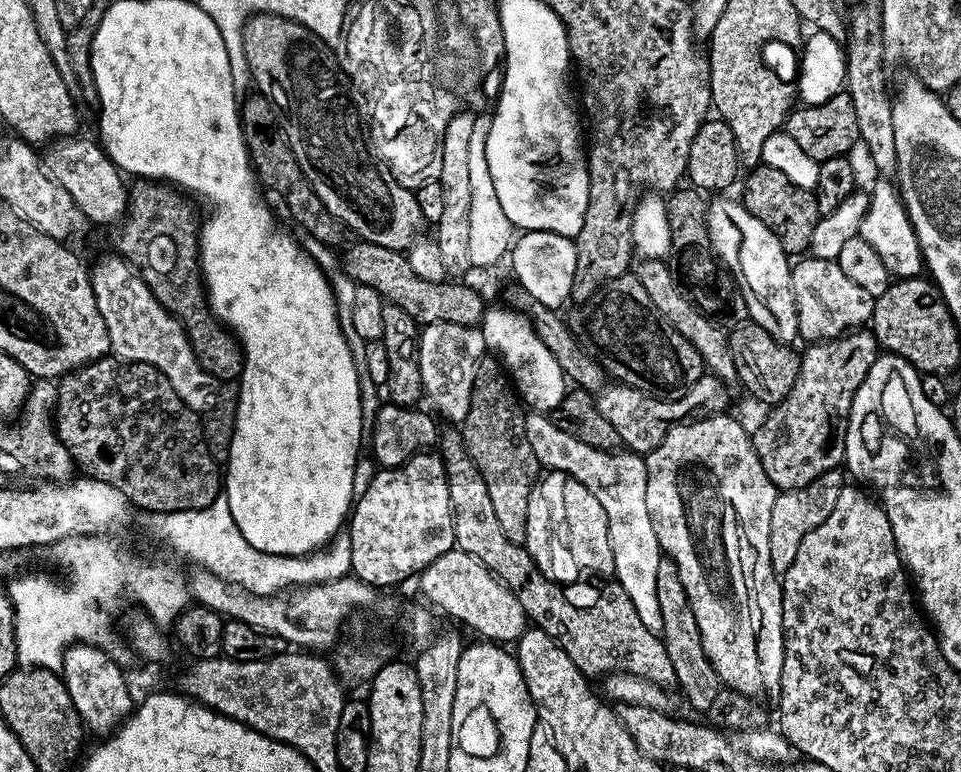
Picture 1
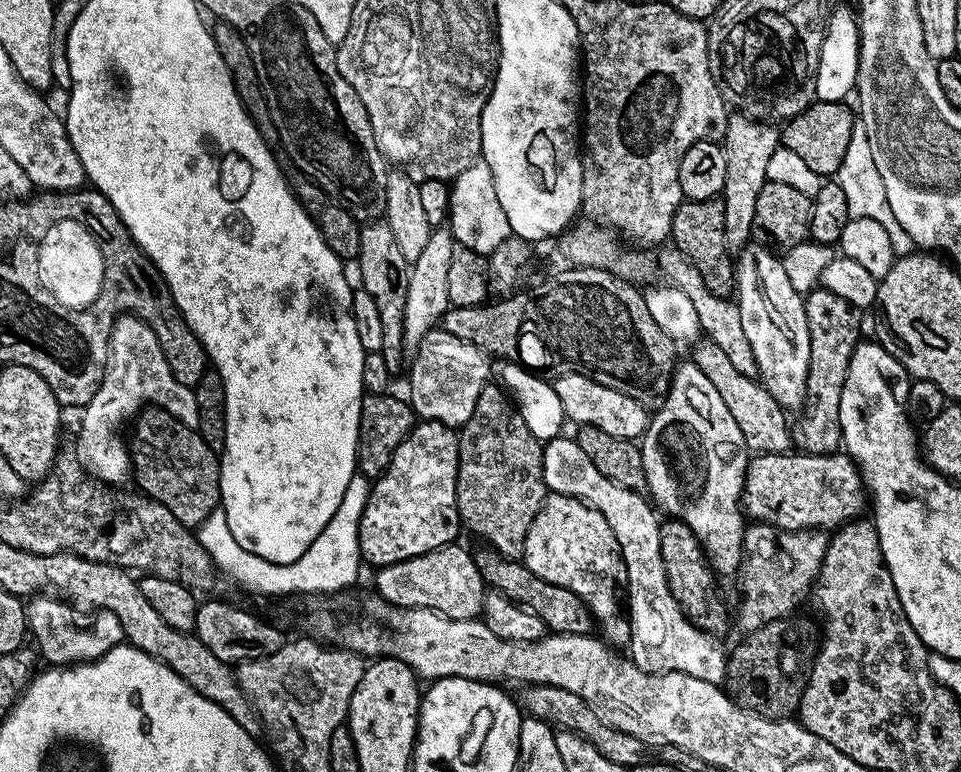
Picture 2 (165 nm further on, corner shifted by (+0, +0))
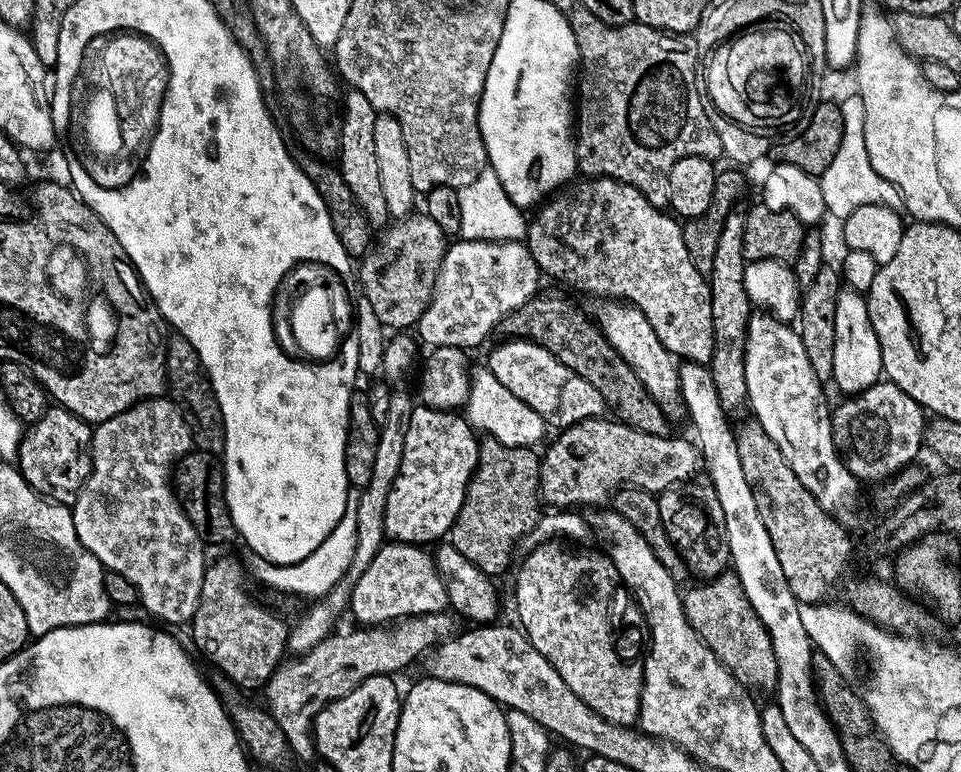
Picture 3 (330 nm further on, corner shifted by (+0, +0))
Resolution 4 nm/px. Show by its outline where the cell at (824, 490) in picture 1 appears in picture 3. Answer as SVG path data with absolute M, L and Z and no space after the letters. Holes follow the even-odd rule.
M725 570L711 582L701 583L701 588L692 588L683 593L685 616L690 626L704 640L704 644L710 648L714 655L732 672L734 678L749 690L761 688L762 691L771 693L778 682L778 662L774 654L774 646L771 636L764 628L763 622L756 616L744 590L741 580L735 571Z

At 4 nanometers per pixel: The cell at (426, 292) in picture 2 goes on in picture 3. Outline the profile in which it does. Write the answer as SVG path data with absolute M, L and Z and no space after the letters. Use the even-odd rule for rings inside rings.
M399 390L393 391L390 398L390 411L386 414L386 418L380 424L380 437L378 438L378 451L374 453L374 471L370 473L370 482L366 482L366 486L358 495L358 510L356 511L356 545L354 546L354 558L350 562L350 566L346 570L344 577L340 579L328 591L325 596L319 597L304 614L304 617L295 625L294 623L288 629L288 646L287 651L292 654L301 652L309 652L314 650L314 646L318 646L318 642L322 642L328 636L333 635L336 623L340 620L340 615L349 611L352 603L352 591L358 582L358 578L362 578L362 574L366 574L366 566L370 566L370 562L374 562L374 554L378 554L380 547L385 544L386 537L384 535L384 527L386 526L386 498L390 498L390 490L394 486L394 478L398 478L398 466L402 466L402 454L406 451L406 430L410 426L410 414L414 407L414 400L404 392Z

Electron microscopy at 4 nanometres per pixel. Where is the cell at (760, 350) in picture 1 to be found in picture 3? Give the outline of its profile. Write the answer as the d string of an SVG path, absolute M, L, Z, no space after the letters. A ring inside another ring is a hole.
M608 176L580 178L569 183L536 214L536 217L531 217L526 243L545 277L557 276L584 292L600 296L596 298L611 298L632 304L646 314L650 326L654 326L654 334L658 334L662 346L666 346L673 356L684 362L711 365L714 354L712 289L694 262L690 262L690 254L686 254L684 230L675 215L663 208L655 208L639 188Z

